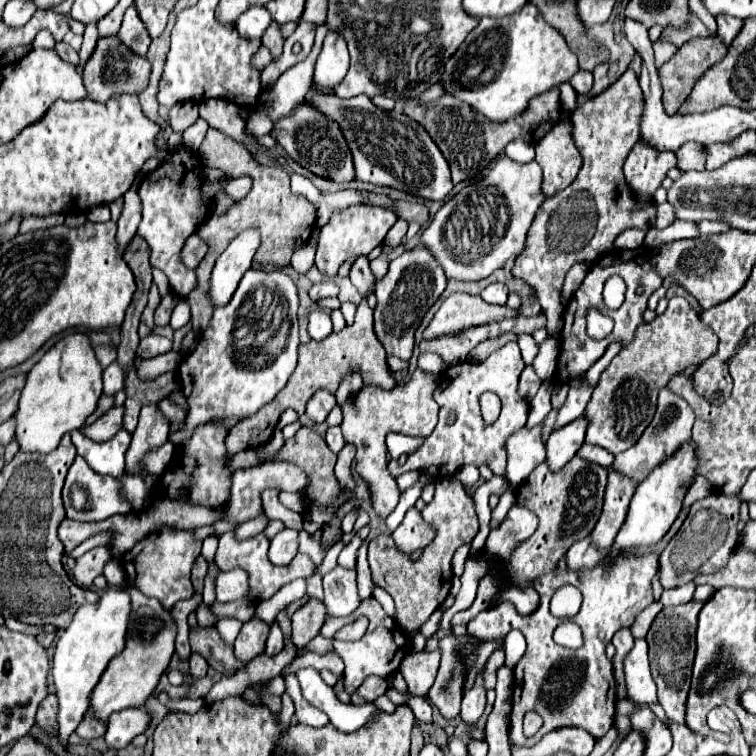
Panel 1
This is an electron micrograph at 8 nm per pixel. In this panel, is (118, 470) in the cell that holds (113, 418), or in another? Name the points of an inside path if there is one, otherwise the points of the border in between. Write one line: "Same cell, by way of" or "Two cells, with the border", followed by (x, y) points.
Two cells, with the border (79, 430), (84, 436), (87, 436), (94, 442), (105, 442), (106, 440), (111, 440), (120, 431), (120, 428), (123, 427)

